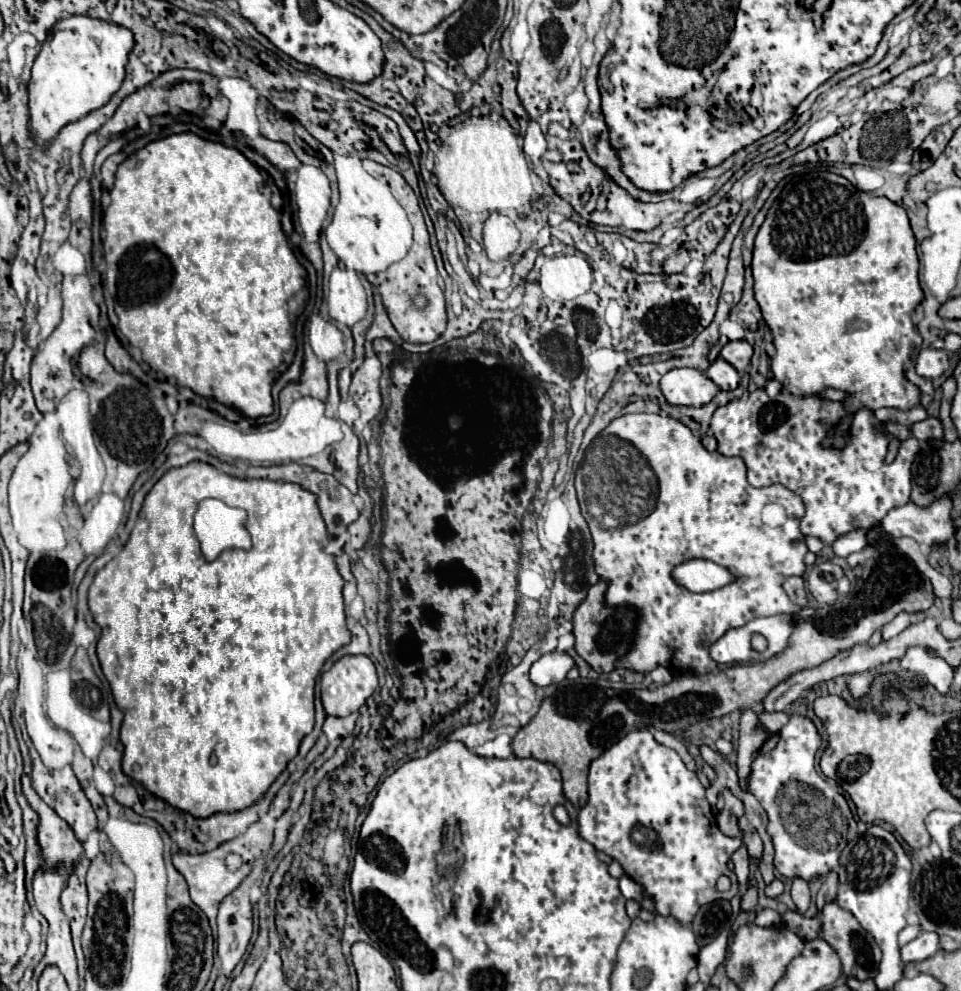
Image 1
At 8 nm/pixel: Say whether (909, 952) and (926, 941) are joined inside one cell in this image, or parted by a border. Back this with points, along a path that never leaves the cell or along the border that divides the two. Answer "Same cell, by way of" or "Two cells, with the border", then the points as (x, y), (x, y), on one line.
Same cell, by way of (922, 950)

